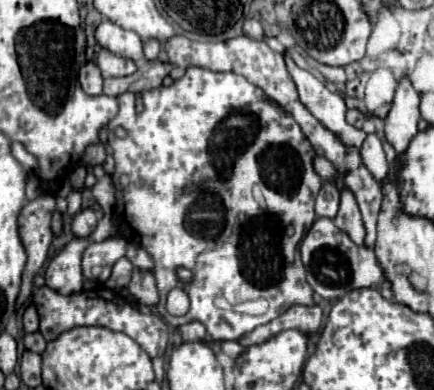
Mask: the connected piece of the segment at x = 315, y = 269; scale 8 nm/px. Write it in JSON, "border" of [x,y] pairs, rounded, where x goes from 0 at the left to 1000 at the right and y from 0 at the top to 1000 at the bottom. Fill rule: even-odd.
{"border":[[[733,556],[719,582],[710,587],[705,608],[691,623],[696,669],[705,679],[705,715],[724,751],[733,751],[747,767],[783,767],[811,741],[829,736],[862,736],[885,721],[880,695],[866,674],[862,638],[853,633],[825,633],[816,628],[793,592],[783,592],[765,562]]]}

